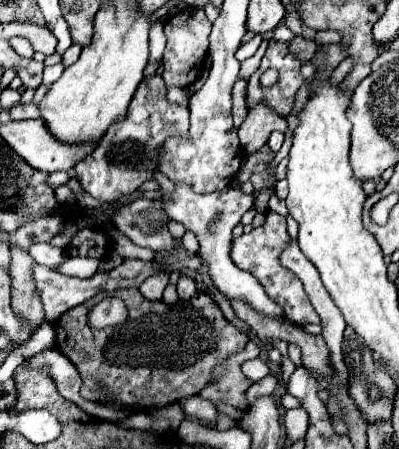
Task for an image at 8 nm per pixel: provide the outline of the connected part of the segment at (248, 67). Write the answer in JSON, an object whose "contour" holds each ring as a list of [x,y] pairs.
{"contour":[[[264,39],[262,41],[262,45],[258,47],[258,51],[250,57],[250,59],[246,59],[246,61],[242,61],[242,67],[240,67],[240,77],[244,77],[244,79],[250,79],[250,75],[260,67],[260,59],[264,57],[264,53],[266,53],[266,47],[268,47],[268,41]]]}

